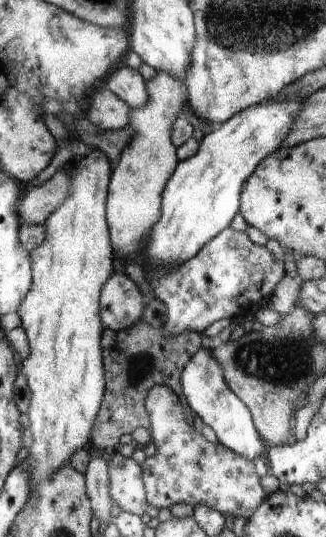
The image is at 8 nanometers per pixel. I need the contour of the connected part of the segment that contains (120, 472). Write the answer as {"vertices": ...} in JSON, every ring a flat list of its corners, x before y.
{"vertices":[[119,452,111,453,111,460,108,461,108,494,112,504,117,504,123,512,129,512,141,517,150,505,146,498,144,481,142,480,142,469,133,458,126,458]]}

